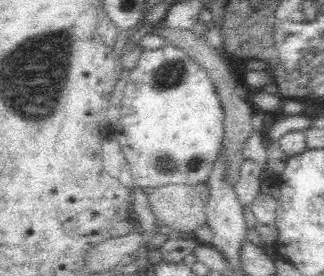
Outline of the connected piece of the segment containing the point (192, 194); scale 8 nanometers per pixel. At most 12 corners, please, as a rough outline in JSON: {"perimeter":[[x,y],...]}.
{"perimeter":[[192,185],[153,188],[159,224],[194,232],[206,223],[205,197]]}

